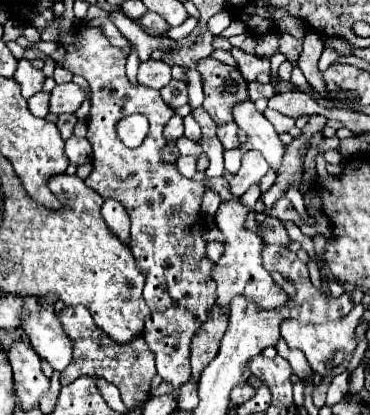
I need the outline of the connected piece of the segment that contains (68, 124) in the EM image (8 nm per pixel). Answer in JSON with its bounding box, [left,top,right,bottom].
[56,113,76,141]

